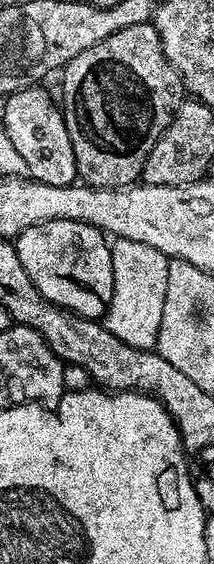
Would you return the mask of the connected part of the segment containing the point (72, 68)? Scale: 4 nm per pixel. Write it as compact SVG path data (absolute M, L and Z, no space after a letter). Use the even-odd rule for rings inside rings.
M155 22L130 25L106 41L82 49L62 68L62 114L74 145L77 176L87 186L133 186L143 176L146 157L186 98L184 82L164 55Z

